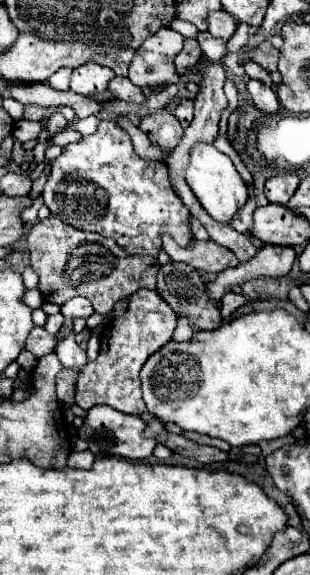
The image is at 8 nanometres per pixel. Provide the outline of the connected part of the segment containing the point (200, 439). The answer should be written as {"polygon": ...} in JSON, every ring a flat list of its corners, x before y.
{"polygon":[[183,433,183,435,189,437,191,441,197,441,201,445,213,446,225,452,231,450,231,446,227,442,218,438,203,437,203,435,197,435,197,433]]}

